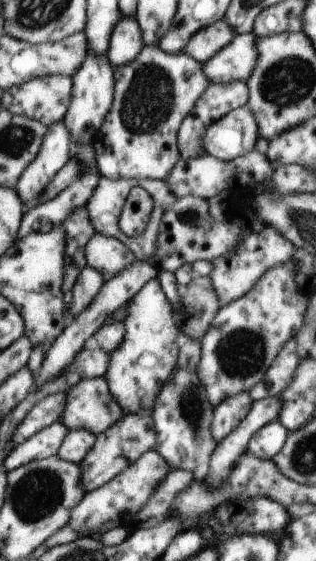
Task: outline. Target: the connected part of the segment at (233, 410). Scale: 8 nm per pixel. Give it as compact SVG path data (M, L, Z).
M240 391L232 397L224 399L220 405L213 408L212 437L218 443L224 440L250 413L253 405L252 397L248 391Z

